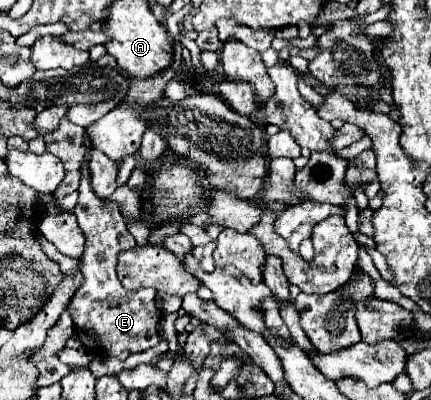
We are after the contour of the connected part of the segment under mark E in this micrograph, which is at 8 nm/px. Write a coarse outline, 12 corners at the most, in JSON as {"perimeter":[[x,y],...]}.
{"perimeter":[[84,137],[84,283],[70,315],[86,349],[116,359],[160,343],[156,291],[130,295],[118,253],[136,245],[120,207],[92,189]]}

